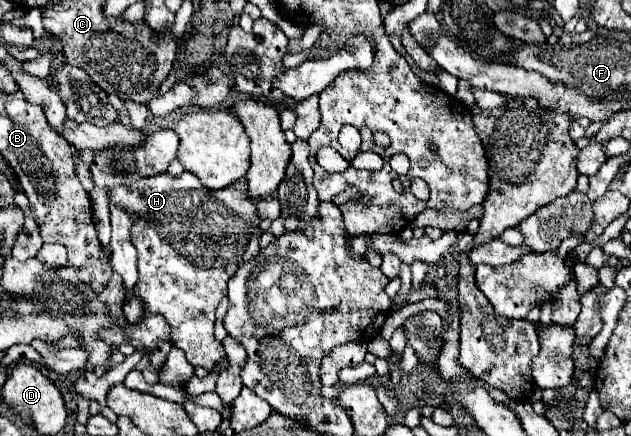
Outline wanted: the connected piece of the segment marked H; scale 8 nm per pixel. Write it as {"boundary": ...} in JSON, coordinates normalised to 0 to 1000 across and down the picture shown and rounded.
{"boundary":[[[300,392],[284,406],[255,397],[249,406],[230,406],[208,424],[176,433],[173,461],[214,502],[208,516],[208,553],[220,576],[220,644],[214,654],[214,681],[227,690],[230,713],[265,732],[271,750],[271,787],[293,810],[296,828],[306,842],[325,842],[331,851],[357,814],[350,782],[338,768],[341,709],[360,677],[360,644],[369,635],[372,617],[410,580],[414,502],[404,466],[391,447],[391,415],[379,411],[357,438],[331,438]]]}

